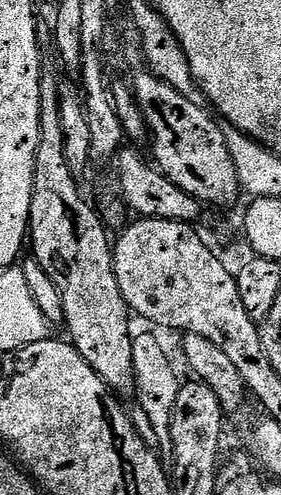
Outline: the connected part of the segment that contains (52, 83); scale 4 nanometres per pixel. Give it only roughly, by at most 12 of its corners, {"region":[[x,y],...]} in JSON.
{"region":[[43,67],[29,243],[69,343],[135,391],[112,236],[82,197]]}

